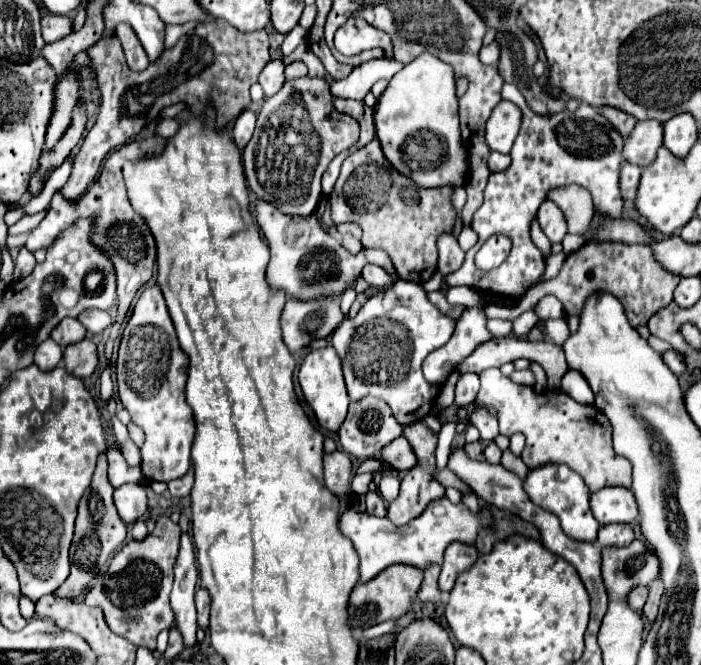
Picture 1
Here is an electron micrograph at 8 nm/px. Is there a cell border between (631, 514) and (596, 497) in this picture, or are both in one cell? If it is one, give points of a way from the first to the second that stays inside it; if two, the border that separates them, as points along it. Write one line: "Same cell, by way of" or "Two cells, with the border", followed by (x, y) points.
Same cell, by way of (626, 514)

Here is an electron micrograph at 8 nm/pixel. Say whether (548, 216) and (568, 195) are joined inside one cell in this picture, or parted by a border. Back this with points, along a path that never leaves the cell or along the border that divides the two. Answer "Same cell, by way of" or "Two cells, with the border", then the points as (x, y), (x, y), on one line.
Two cells, with the border (548, 199), (552, 200), (563, 211), (563, 214), (565, 215), (568, 224), (569, 234)

